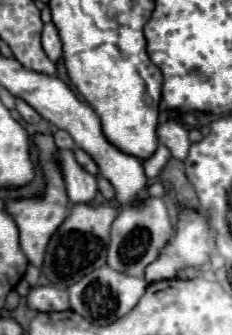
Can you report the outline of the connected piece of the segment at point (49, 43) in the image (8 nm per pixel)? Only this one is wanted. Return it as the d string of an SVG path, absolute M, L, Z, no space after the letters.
M46 24L44 30L42 30L42 48L46 52L46 56L52 60L52 62L58 62L60 56L62 56L62 42L58 38L58 32L54 28L54 24Z

